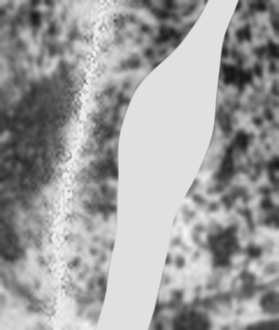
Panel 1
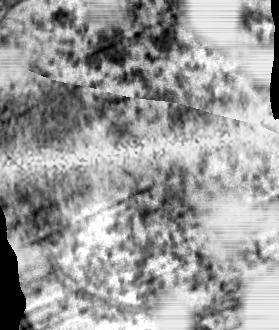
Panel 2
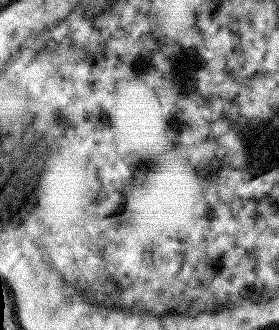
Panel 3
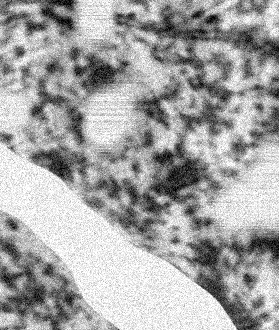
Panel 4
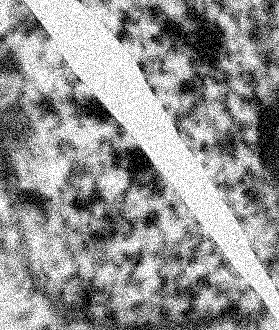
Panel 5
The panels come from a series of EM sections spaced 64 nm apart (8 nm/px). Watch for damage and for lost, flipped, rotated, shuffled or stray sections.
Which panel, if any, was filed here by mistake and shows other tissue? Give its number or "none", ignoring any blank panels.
4

